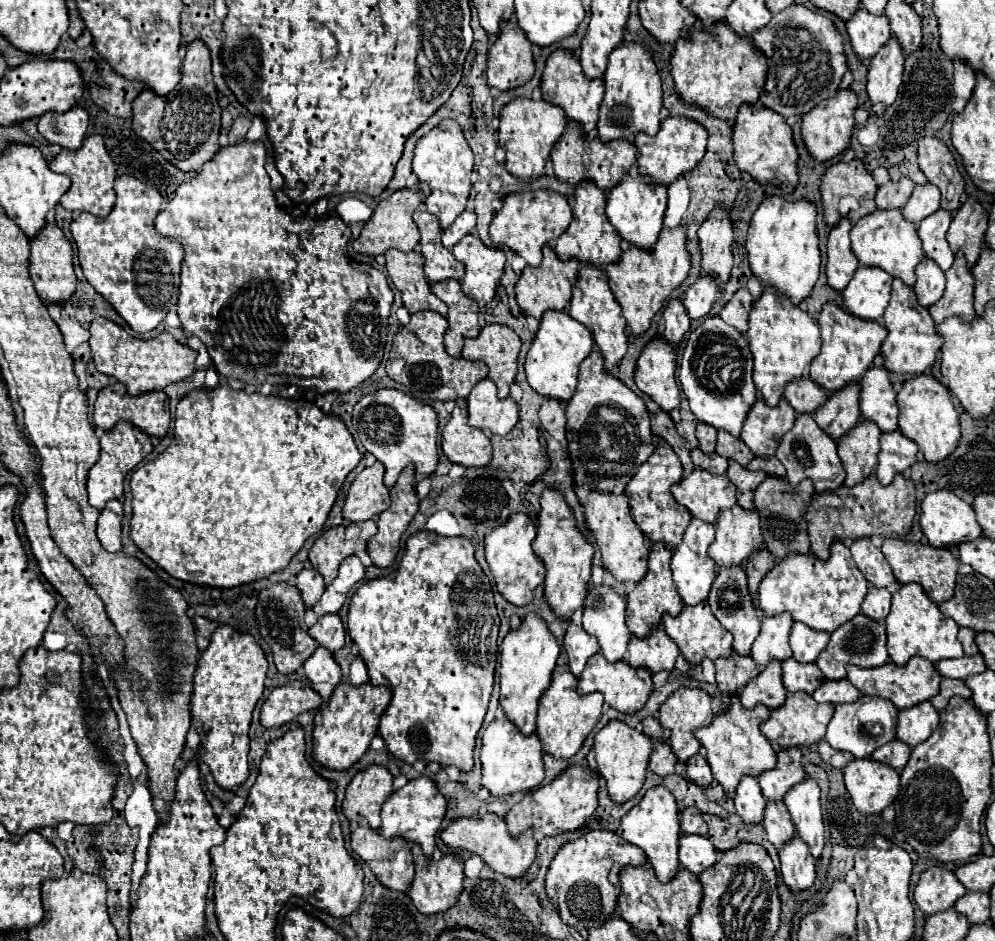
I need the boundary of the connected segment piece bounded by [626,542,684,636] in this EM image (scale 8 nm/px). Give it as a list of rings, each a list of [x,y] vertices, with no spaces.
[[[656,542],[650,546],[648,556],[648,570],[646,576],[638,582],[638,586],[628,594],[628,610],[626,610],[626,624],[634,636],[646,636],[654,626],[660,624],[662,616],[670,612],[672,616],[680,614],[684,604],[680,602],[680,596],[676,594],[676,586],[672,586],[672,572],[670,572],[670,558],[672,548],[666,542]]]

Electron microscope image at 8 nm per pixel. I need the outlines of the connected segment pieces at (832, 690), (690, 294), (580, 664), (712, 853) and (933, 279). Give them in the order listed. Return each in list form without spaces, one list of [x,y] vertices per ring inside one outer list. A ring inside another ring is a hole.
[[[846,678],[840,682],[824,680],[822,686],[812,694],[816,702],[830,702],[830,704],[842,704],[842,702],[854,702],[860,698],[860,690],[856,690]]]
[[[710,274],[698,276],[698,280],[686,290],[686,296],[684,296],[684,306],[688,310],[688,316],[692,320],[706,316],[718,296],[718,292],[720,292],[720,288],[716,286],[716,280]]]
[[[572,622],[566,628],[566,636],[564,636],[562,646],[568,654],[568,666],[574,676],[580,676],[580,672],[586,666],[586,660],[590,656],[594,656],[596,652],[600,652],[596,638],[592,638],[590,634],[584,634],[584,628],[576,626]]]
[[[682,834],[680,838],[680,864],[694,874],[710,868],[718,858],[716,848],[706,836],[698,834]]]
[[[922,258],[920,264],[916,266],[916,284],[914,292],[918,296],[918,304],[922,306],[932,306],[938,298],[942,298],[944,292],[944,272],[936,262],[930,262],[930,258]]]

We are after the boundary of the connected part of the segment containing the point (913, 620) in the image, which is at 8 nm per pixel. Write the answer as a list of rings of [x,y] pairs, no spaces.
[[[904,584],[892,594],[892,610],[884,624],[888,634],[888,654],[900,666],[906,664],[912,656],[922,656],[930,662],[964,656],[962,644],[956,638],[958,624],[938,610],[938,606],[924,594],[920,584]]]

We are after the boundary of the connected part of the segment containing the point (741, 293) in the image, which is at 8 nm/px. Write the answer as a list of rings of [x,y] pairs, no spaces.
[[[740,288],[732,300],[720,310],[720,316],[724,322],[732,324],[734,328],[738,328],[742,334],[746,334],[748,330],[748,312],[752,306],[752,294],[748,292],[748,288]]]

